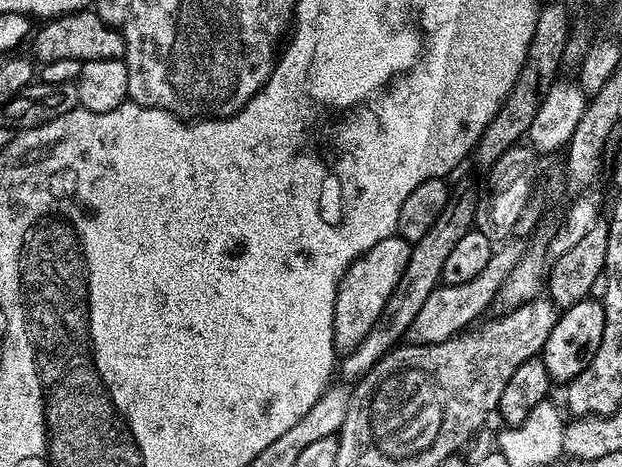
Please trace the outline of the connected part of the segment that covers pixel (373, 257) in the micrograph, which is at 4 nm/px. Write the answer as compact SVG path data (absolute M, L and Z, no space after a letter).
M394 236L387 240L379 240L375 248L366 254L360 254L347 268L343 280L337 285L335 296L335 320L333 321L333 343L338 351L348 352L363 340L363 336L371 330L371 324L379 320L379 312L383 312L383 304L395 292L395 284L399 284L399 276L403 276L403 268L407 268L409 257L413 251L404 238Z

